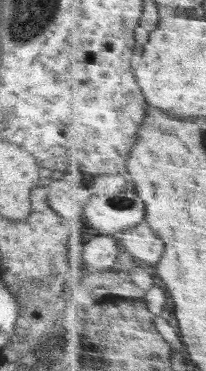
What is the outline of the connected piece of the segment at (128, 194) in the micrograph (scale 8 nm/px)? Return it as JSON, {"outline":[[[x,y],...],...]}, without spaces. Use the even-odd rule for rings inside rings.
{"outline":[[[133,181],[117,197],[86,194],[85,219],[94,234],[118,235],[124,229],[134,228],[146,219],[148,209],[141,201]]]}

